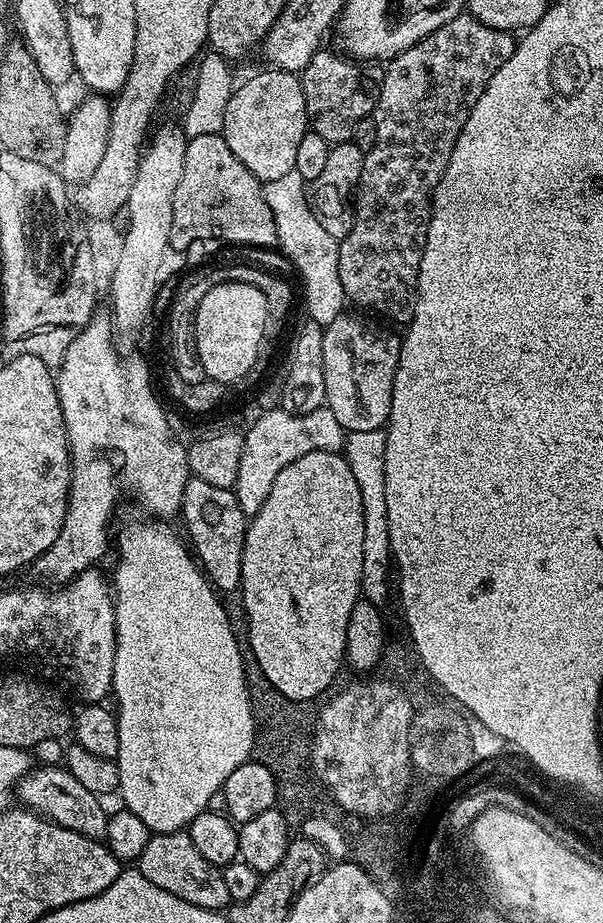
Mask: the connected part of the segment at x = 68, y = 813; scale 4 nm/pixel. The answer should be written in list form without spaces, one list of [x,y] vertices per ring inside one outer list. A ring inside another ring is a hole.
[[[36,766],[20,779],[14,789],[19,803],[28,811],[43,816],[60,824],[66,830],[74,830],[91,840],[103,841],[110,815],[109,809],[104,809],[101,797],[90,794],[86,786],[81,786],[63,766]]]

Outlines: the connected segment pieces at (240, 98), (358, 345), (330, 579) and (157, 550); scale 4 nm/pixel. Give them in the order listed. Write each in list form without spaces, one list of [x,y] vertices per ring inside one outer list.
[[[269,67],[268,72],[256,72],[245,84],[232,89],[224,116],[222,135],[234,158],[250,170],[261,182],[280,182],[283,176],[296,171],[294,157],[302,138],[310,130],[306,114],[306,98],[297,73]]]
[[[341,314],[334,322],[323,325],[322,366],[326,374],[326,406],[334,410],[334,418],[344,427],[345,433],[358,430],[381,430],[387,425],[392,391],[394,390],[394,374],[400,357],[401,337],[391,336],[383,332],[376,324],[367,324],[356,316]]]
[[[311,452],[302,454],[286,470],[274,478],[270,486],[270,494],[266,494],[266,502],[262,502],[262,510],[251,517],[248,532],[244,535],[244,549],[242,550],[242,578],[240,579],[239,595],[244,601],[244,614],[248,617],[248,645],[254,650],[254,658],[258,658],[258,666],[262,666],[262,674],[274,682],[274,686],[286,698],[312,702],[315,696],[320,696],[332,684],[332,679],[340,672],[340,664],[345,663],[346,630],[350,622],[350,610],[361,599],[362,589],[362,494],[358,491],[358,482],[354,482],[354,474],[350,474],[350,466],[344,461],[340,452]]]
[[[136,520],[128,523],[118,534],[118,542],[114,544],[114,552],[120,555],[120,561],[116,564],[116,584],[114,580],[114,603],[116,606],[116,657],[114,658],[114,678],[112,679],[112,692],[114,693],[114,700],[116,696],[116,704],[114,708],[116,711],[116,721],[118,722],[118,754],[115,761],[120,771],[120,787],[118,789],[118,796],[124,799],[123,807],[127,811],[138,814],[138,818],[142,818],[142,822],[146,822],[149,833],[155,834],[158,832],[178,832],[187,829],[188,825],[198,813],[205,811],[209,807],[208,804],[212,799],[218,796],[224,783],[229,778],[230,774],[234,773],[240,766],[250,760],[256,746],[256,716],[252,712],[252,699],[248,697],[248,683],[244,677],[244,663],[242,662],[242,654],[240,647],[236,641],[237,633],[232,631],[228,615],[224,609],[221,597],[218,595],[215,588],[208,582],[208,577],[204,575],[199,563],[194,559],[193,553],[186,547],[185,541],[183,542],[171,532],[171,530],[160,520]]]

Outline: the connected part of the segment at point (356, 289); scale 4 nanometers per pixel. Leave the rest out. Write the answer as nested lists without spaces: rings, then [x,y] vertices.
[[[461,14],[454,17],[450,22],[446,22],[446,26],[438,26],[438,30],[434,30],[429,36],[422,38],[414,46],[410,46],[410,50],[393,56],[391,60],[387,61],[384,68],[384,81],[380,87],[374,113],[376,141],[374,142],[374,146],[368,152],[364,153],[364,165],[362,166],[362,174],[360,175],[360,184],[356,187],[354,197],[352,232],[346,234],[346,238],[339,241],[338,244],[340,250],[338,254],[338,278],[342,278],[342,290],[345,297],[351,303],[353,300],[358,307],[369,308],[372,312],[381,312],[382,315],[389,316],[392,320],[407,322],[412,319],[414,306],[416,305],[416,287],[418,286],[420,263],[422,262],[422,254],[426,246],[432,194],[436,191],[438,182],[450,162],[450,154],[454,154],[454,146],[458,142],[458,134],[462,134],[462,126],[466,126],[466,118],[470,118],[472,107],[478,102],[478,98],[482,98],[482,94],[486,90],[490,78],[494,78],[494,74],[498,74],[498,70],[502,70],[502,62],[506,62],[510,58],[510,54],[514,54],[517,43],[517,37],[513,33],[494,30],[490,26],[478,22],[478,18]]]

